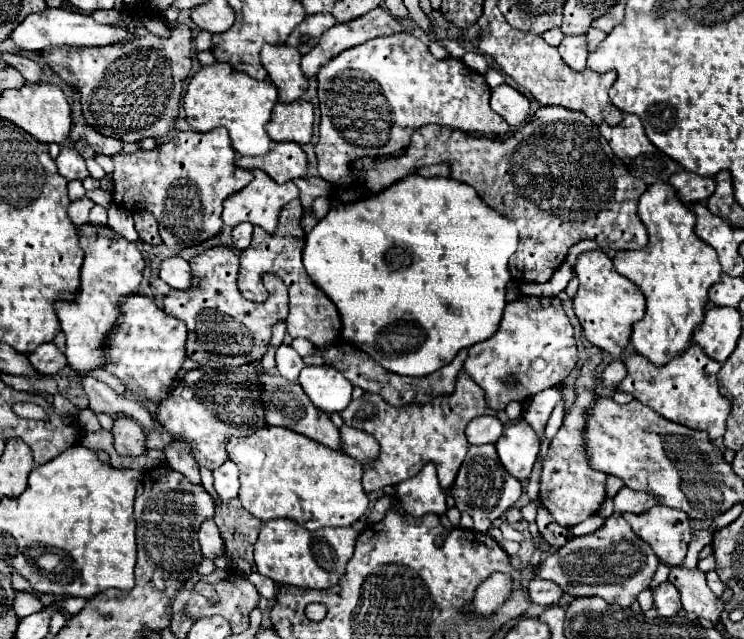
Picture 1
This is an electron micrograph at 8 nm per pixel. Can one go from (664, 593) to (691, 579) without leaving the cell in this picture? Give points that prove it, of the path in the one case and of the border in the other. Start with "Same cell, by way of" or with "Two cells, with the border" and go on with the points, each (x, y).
Two cells, with the border (668, 581), (672, 582), (678, 588), (678, 591), (681, 593), (682, 608)

